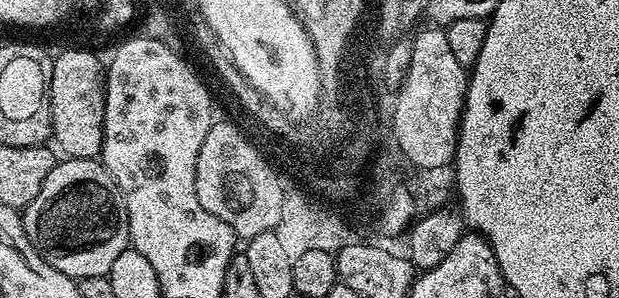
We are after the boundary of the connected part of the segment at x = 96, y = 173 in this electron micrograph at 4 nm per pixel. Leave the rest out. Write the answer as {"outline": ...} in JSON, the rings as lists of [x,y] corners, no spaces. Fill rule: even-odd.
{"outline":[[[65,158],[63,161],[57,162],[56,167],[50,169],[50,177],[46,177],[46,181],[42,181],[42,189],[38,193],[38,197],[34,197],[34,201],[30,201],[30,205],[23,208],[22,218],[24,220],[24,228],[26,229],[26,237],[38,249],[40,256],[50,265],[54,265],[54,269],[66,273],[66,277],[77,281],[86,277],[102,277],[103,275],[107,275],[110,265],[114,265],[118,253],[129,250],[130,247],[130,240],[128,238],[128,214],[126,213],[126,205],[124,204],[124,195],[118,189],[114,177],[110,177],[110,173],[104,168],[103,162],[97,161],[96,159]]]}

